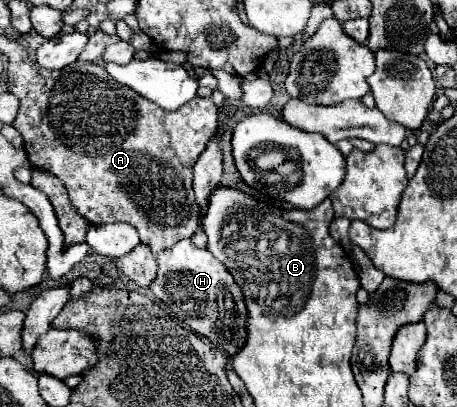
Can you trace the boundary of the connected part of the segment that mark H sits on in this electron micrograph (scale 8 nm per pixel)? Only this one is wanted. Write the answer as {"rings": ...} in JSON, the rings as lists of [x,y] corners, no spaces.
{"rings":[[[190,238],[180,240],[172,248],[158,256],[158,276],[150,284],[152,294],[168,308],[168,312],[184,322],[192,332],[210,340],[214,348],[224,352],[228,358],[240,350],[246,342],[246,320],[248,308],[244,294],[234,282],[226,266],[212,256],[212,252],[194,246]]]}

